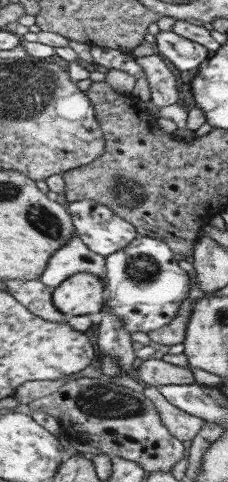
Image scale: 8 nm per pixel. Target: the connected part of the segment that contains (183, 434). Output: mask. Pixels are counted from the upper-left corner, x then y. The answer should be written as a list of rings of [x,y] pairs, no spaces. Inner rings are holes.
[[[148,386],[141,392],[144,397],[151,399],[152,405],[156,408],[160,422],[168,430],[168,434],[176,440],[188,441],[200,431],[203,421],[195,415],[190,415],[171,403],[168,403],[158,392],[157,388]]]

